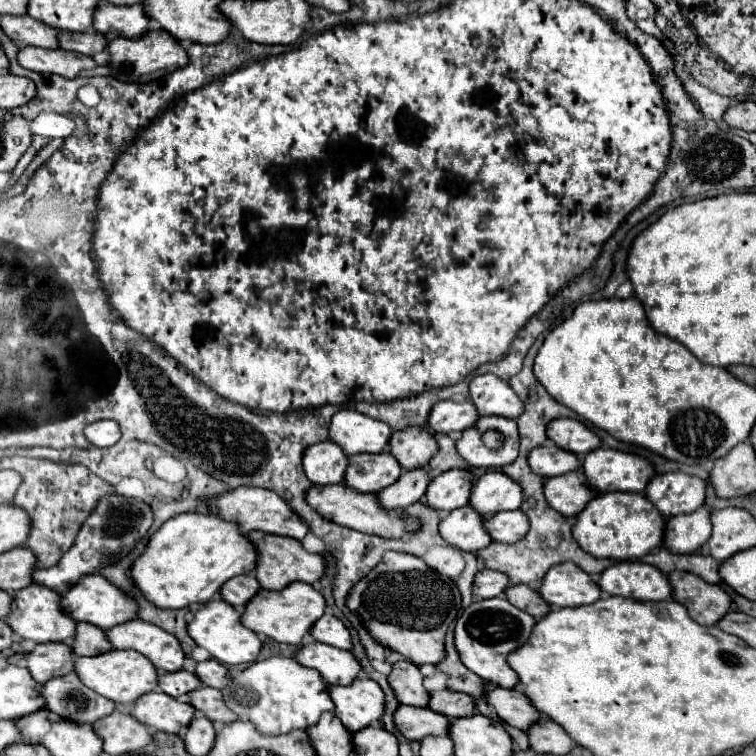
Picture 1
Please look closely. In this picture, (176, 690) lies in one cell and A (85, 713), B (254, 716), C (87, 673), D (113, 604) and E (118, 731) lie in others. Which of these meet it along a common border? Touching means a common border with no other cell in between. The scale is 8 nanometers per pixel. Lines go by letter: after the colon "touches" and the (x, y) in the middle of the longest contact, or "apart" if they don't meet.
A: apart
B: apart
C: touches (157, 680)
D: apart
E: apart

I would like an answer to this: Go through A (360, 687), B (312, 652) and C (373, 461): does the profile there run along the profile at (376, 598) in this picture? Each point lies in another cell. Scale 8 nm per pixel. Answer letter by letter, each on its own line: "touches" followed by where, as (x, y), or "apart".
A: apart
B: apart
C: apart

